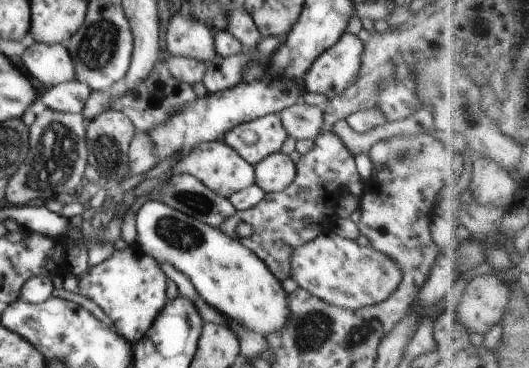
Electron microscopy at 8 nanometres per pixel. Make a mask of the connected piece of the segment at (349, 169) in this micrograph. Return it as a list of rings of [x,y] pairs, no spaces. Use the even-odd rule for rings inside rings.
[[[332,130],[321,132],[314,139],[314,146],[311,151],[303,154],[296,164],[296,176],[289,187],[280,192],[265,193],[263,199],[256,203],[252,208],[236,211],[231,217],[228,217],[218,228],[230,238],[241,242],[247,249],[250,249],[259,259],[265,262],[265,265],[271,270],[271,273],[282,282],[291,277],[292,269],[290,266],[291,254],[294,249],[300,245],[305,245],[308,241],[315,239],[319,234],[330,233],[335,230],[337,217],[333,213],[338,213],[338,202],[335,198],[339,191],[349,189],[349,193],[361,197],[366,185],[360,173],[356,168],[356,161],[350,149],[341,141],[341,138]],[[239,223],[249,223],[253,227],[253,234],[247,238],[240,238],[235,232]]]

